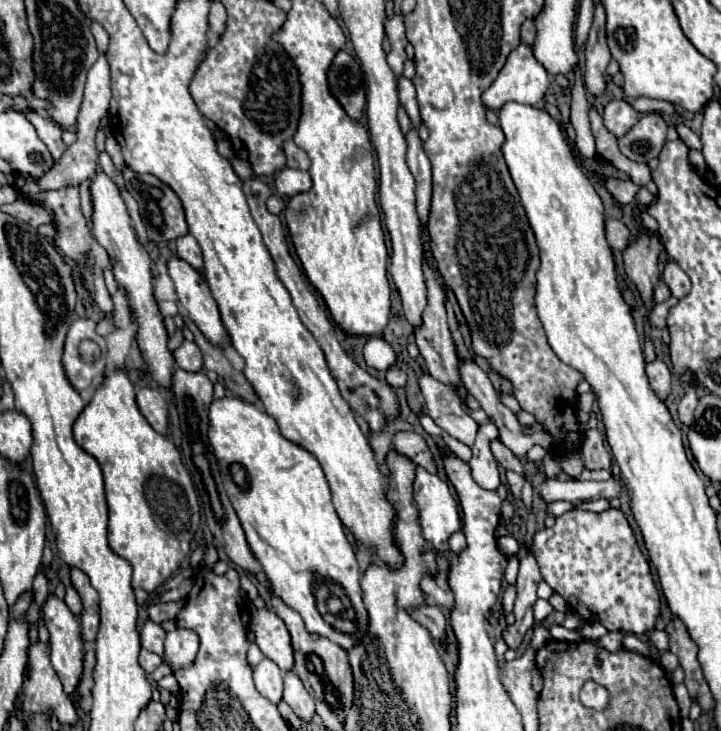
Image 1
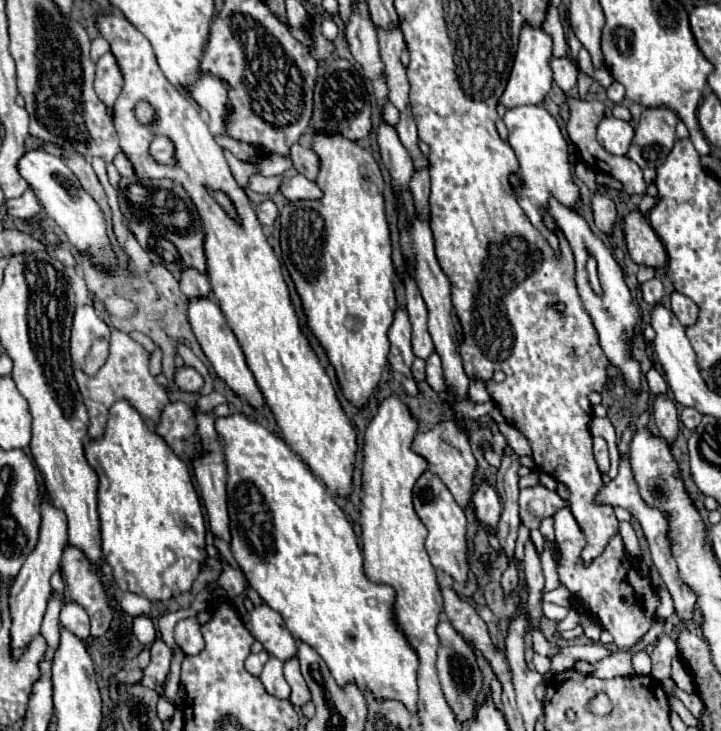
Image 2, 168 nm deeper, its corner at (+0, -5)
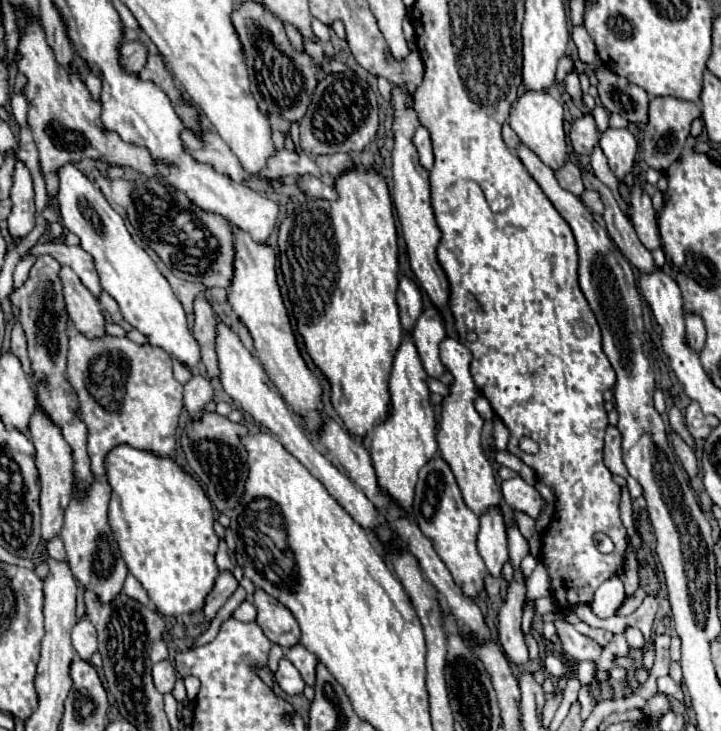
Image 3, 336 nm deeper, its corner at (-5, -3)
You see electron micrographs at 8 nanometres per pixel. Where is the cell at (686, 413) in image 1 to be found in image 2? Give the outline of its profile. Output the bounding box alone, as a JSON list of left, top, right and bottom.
[681,407,703,429]

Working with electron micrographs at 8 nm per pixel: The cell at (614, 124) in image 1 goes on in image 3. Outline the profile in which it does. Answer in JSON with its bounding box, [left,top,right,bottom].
[600,127,638,179]

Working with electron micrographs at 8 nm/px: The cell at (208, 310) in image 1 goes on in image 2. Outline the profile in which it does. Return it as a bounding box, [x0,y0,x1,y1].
[189,297,267,409]

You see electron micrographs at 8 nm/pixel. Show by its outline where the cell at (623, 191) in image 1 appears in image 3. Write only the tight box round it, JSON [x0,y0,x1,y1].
[556,160,584,195]

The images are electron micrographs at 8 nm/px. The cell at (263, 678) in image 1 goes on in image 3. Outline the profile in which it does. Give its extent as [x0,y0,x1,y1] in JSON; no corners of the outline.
[274,657,304,695]

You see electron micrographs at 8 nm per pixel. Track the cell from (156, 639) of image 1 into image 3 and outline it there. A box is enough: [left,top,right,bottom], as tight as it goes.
[152,659,176,693]

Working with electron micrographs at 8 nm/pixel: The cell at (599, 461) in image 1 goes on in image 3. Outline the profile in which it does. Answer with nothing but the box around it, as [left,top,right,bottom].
[604,427,628,477]

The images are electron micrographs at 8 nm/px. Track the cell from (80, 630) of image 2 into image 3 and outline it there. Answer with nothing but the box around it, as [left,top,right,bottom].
[72,615,98,659]

